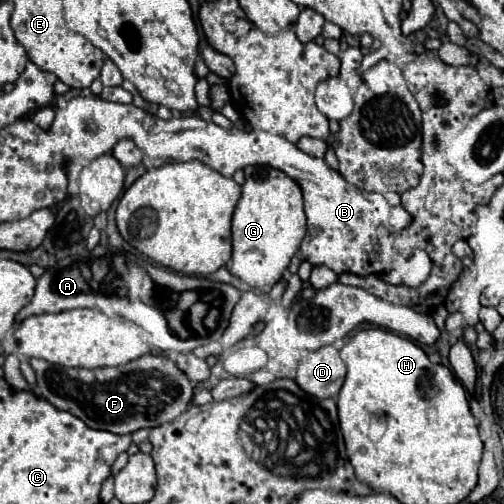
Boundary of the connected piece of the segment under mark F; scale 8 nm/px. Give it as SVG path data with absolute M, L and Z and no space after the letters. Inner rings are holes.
M147 354L119 368L65 368L31 358L37 374L37 390L55 408L79 416L89 428L131 434L139 428L155 428L183 414L193 398L193 384L179 372L177 364L165 356Z

